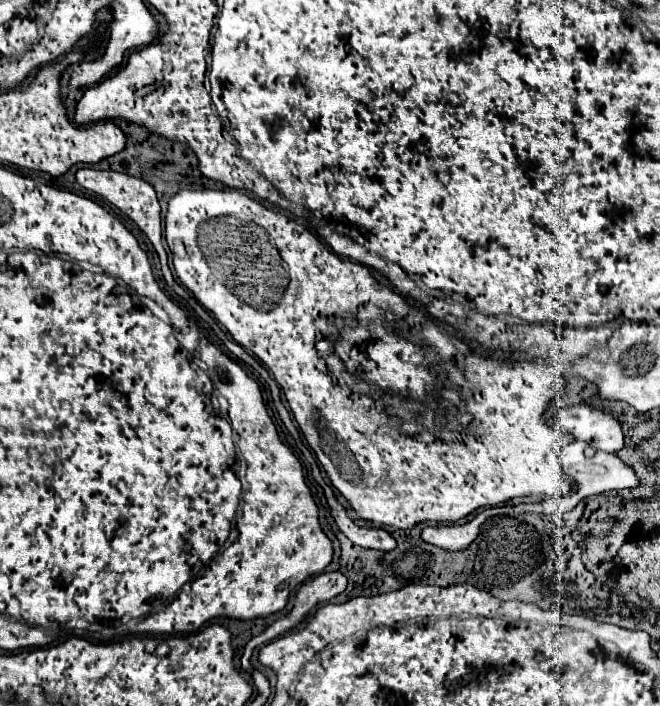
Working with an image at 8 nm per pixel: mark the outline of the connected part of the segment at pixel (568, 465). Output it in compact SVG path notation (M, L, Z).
M571 442L561 450L561 462L565 466L565 474L569 478L573 478L577 490L573 496L565 498L565 512L571 510L579 500L591 496L591 494L601 494L605 490L621 490L621 488L633 488L639 484L639 478L633 474L633 470L623 464L615 454L607 454L607 452L597 452L593 458L585 458L583 456L583 448L587 444L585 442Z

